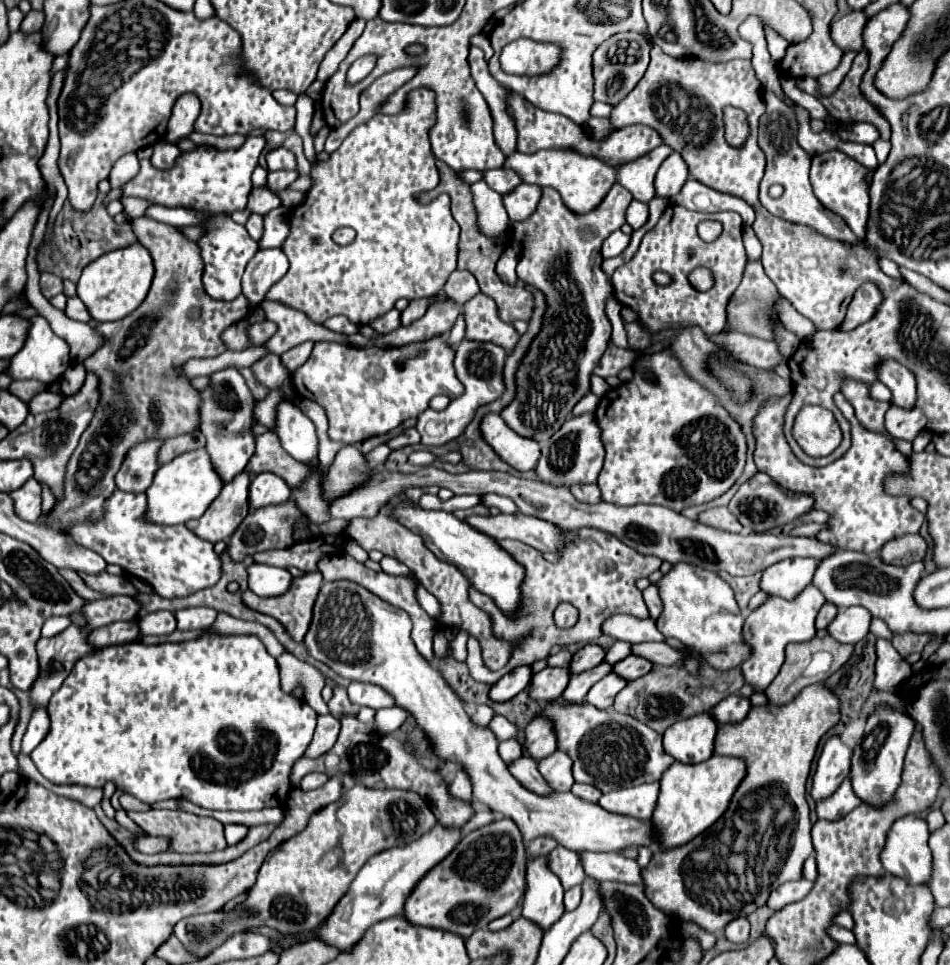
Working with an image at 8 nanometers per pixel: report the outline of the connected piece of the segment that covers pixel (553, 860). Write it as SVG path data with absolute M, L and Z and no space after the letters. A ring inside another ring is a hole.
M557 845L555 851L551 851L551 855L547 857L547 867L559 877L565 891L575 885L581 885L585 879L585 873L583 873L577 853L569 851L561 845Z

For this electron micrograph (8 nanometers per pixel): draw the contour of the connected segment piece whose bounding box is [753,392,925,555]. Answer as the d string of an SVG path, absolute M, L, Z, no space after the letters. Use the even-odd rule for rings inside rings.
M793 392L781 395L779 399L767 399L763 407L759 407L759 415L755 415L753 435L755 435L755 451L753 459L759 471L767 473L775 483L791 493L801 493L813 497L813 509L821 509L829 513L827 527L821 529L815 539L823 543L831 543L837 549L859 551L865 555L877 555L883 543L897 539L901 535L919 533L925 523L925 515L915 511L909 505L909 497L891 497L883 491L883 479L887 473L901 473L907 467L907 457L895 449L895 445L879 433L867 431L855 417L849 401L835 393L835 405L851 423L851 447L849 451L825 467L803 467L803 463L793 455L791 447L783 431L771 429L771 423L785 423L785 411L793 397Z

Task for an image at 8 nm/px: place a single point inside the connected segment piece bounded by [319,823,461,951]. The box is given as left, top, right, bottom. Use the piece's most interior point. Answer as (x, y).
(380, 889)

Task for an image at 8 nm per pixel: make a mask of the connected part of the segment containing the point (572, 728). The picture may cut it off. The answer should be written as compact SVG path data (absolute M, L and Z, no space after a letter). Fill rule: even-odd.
M549 701L541 715L555 723L559 747L573 761L573 777L577 783L589 783L601 793L659 781L665 769L675 761L663 751L661 735L643 721L625 713L607 713L589 703L567 705Z

